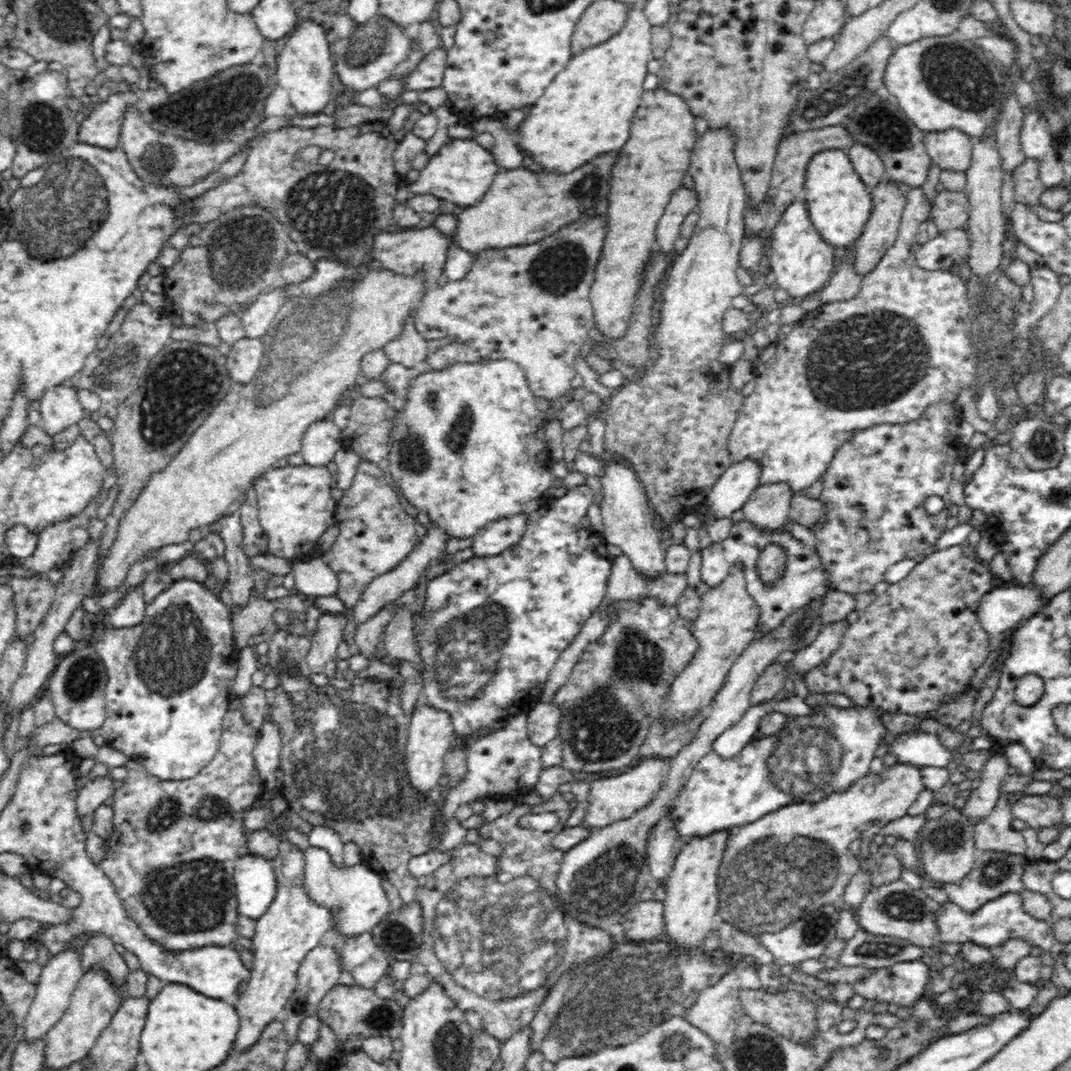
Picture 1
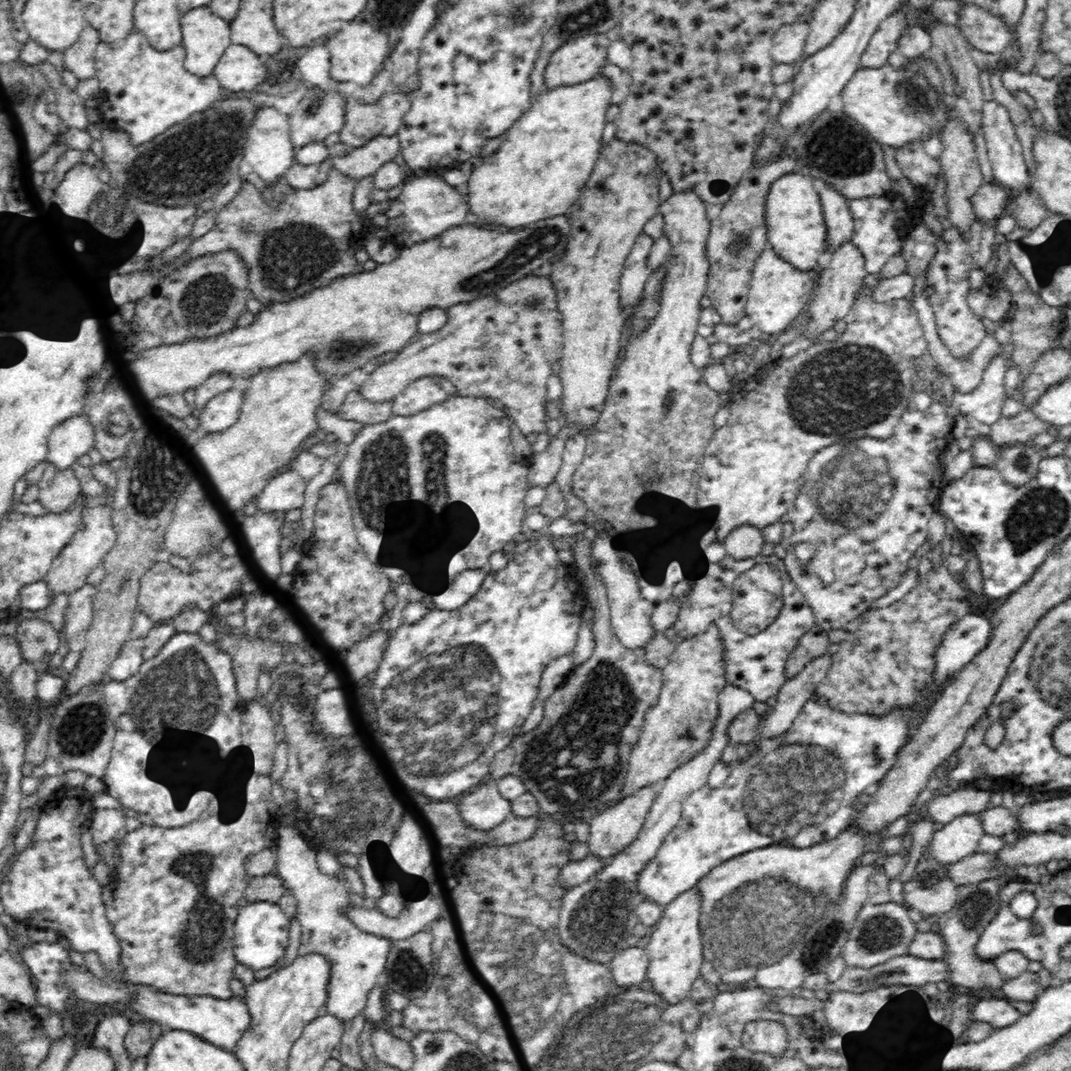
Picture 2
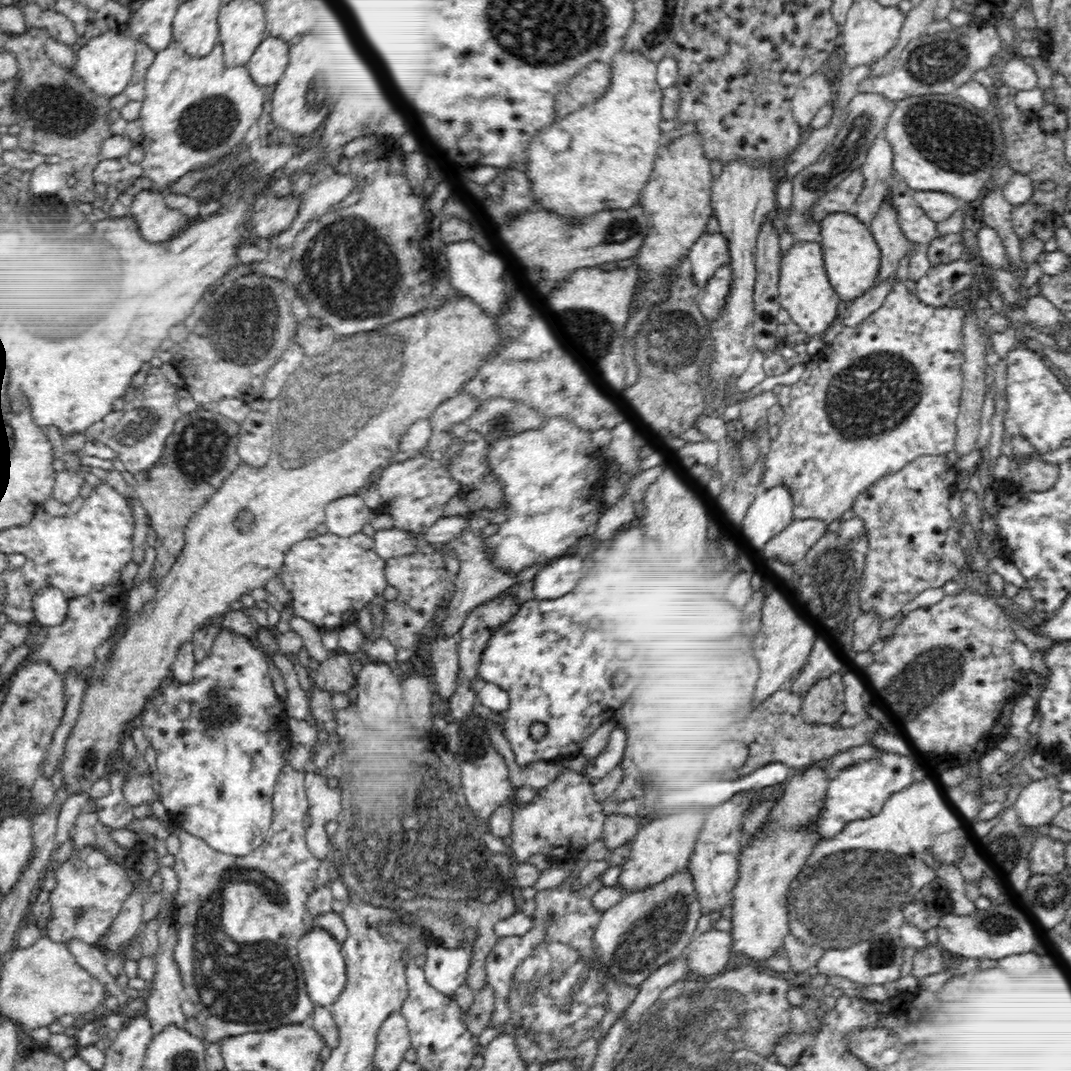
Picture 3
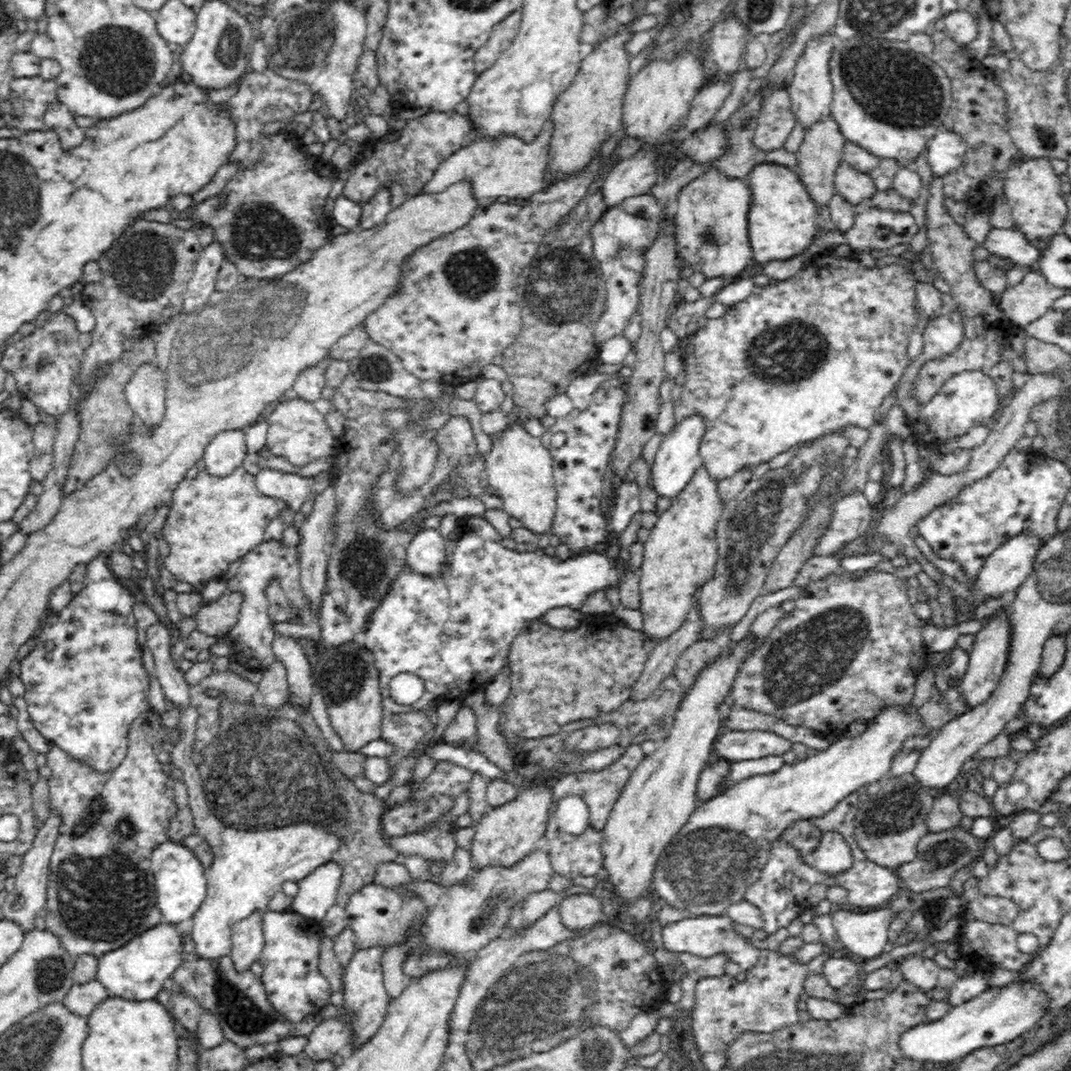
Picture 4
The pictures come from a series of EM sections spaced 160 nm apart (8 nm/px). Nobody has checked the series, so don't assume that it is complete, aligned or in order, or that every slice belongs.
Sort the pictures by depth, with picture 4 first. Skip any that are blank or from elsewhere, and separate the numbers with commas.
4, 3, 1, 2

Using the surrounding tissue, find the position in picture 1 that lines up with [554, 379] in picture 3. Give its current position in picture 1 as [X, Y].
[498, 330]

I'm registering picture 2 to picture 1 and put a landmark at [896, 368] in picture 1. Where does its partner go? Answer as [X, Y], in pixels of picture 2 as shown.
[873, 390]

